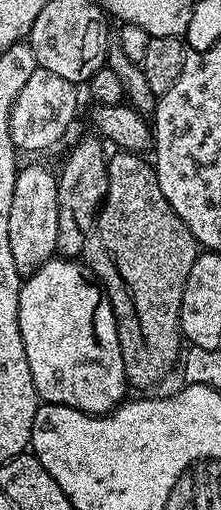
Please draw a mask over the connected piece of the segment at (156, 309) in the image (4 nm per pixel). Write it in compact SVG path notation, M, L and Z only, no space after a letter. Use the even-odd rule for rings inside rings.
M114 152L109 155L106 163L106 201L94 219L94 227L81 252L81 257L104 291L105 301L112 304L120 352L124 356L126 381L131 387L154 386L161 378L169 376L173 366L175 369L176 358L174 362L174 354L170 351L174 346L170 322L179 321L182 299L190 282L190 269L200 253L199 244L192 232L188 232L180 216L172 212L172 204L164 200L164 192L160 192L153 165L142 158L145 157L138 152Z

